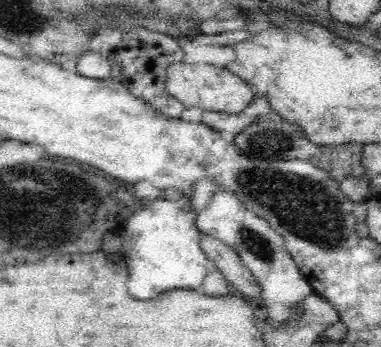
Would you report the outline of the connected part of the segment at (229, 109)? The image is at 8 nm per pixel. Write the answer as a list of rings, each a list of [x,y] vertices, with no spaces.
[[[178,62],[172,64],[166,76],[166,94],[176,98],[184,108],[198,107],[202,112],[226,112],[235,115],[250,106],[253,101],[252,89],[242,78],[228,71],[226,67],[219,68],[214,64]]]

